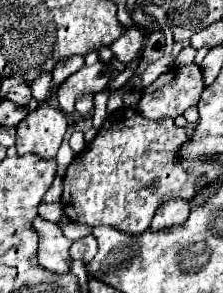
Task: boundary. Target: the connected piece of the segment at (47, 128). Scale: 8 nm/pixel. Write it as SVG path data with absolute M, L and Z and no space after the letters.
M39 106L17 126L17 154L35 152L41 158L55 158L65 132L67 118L59 108Z

